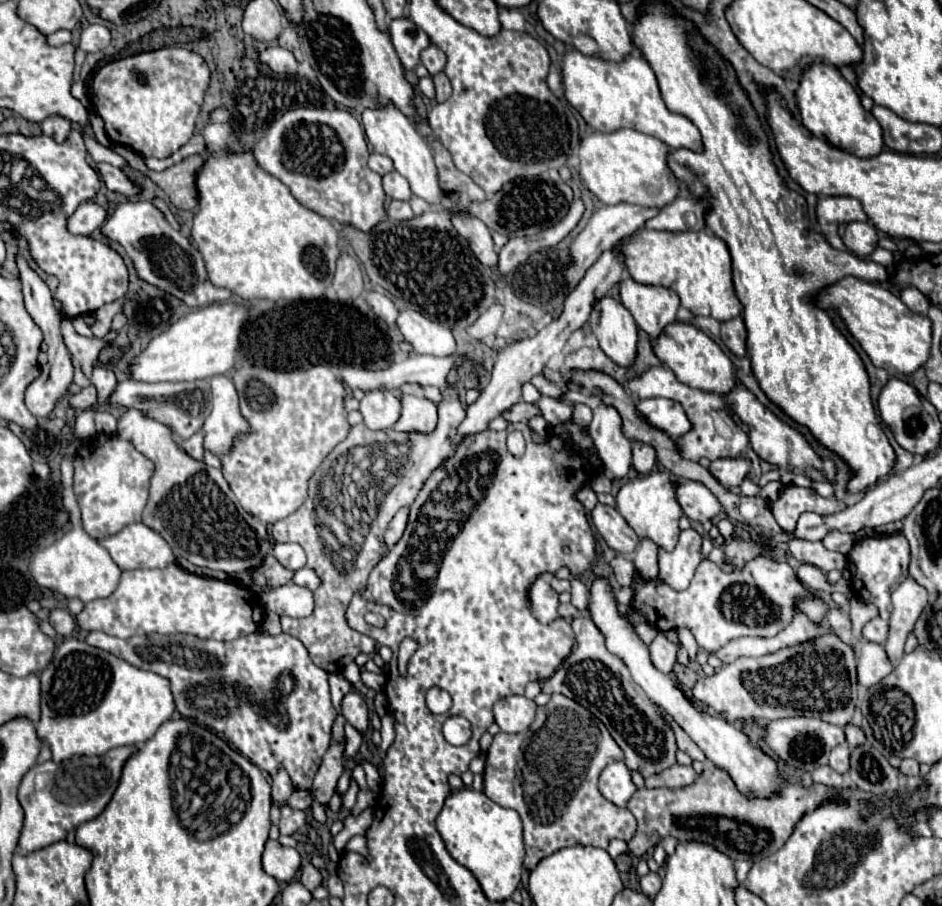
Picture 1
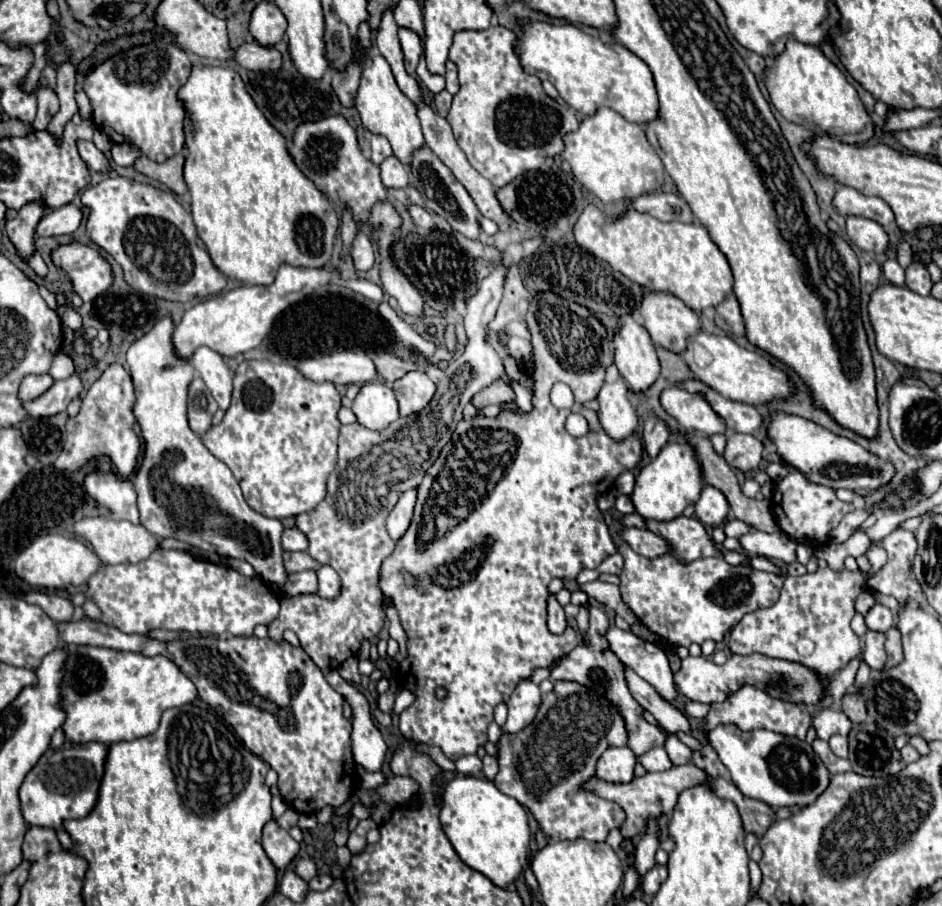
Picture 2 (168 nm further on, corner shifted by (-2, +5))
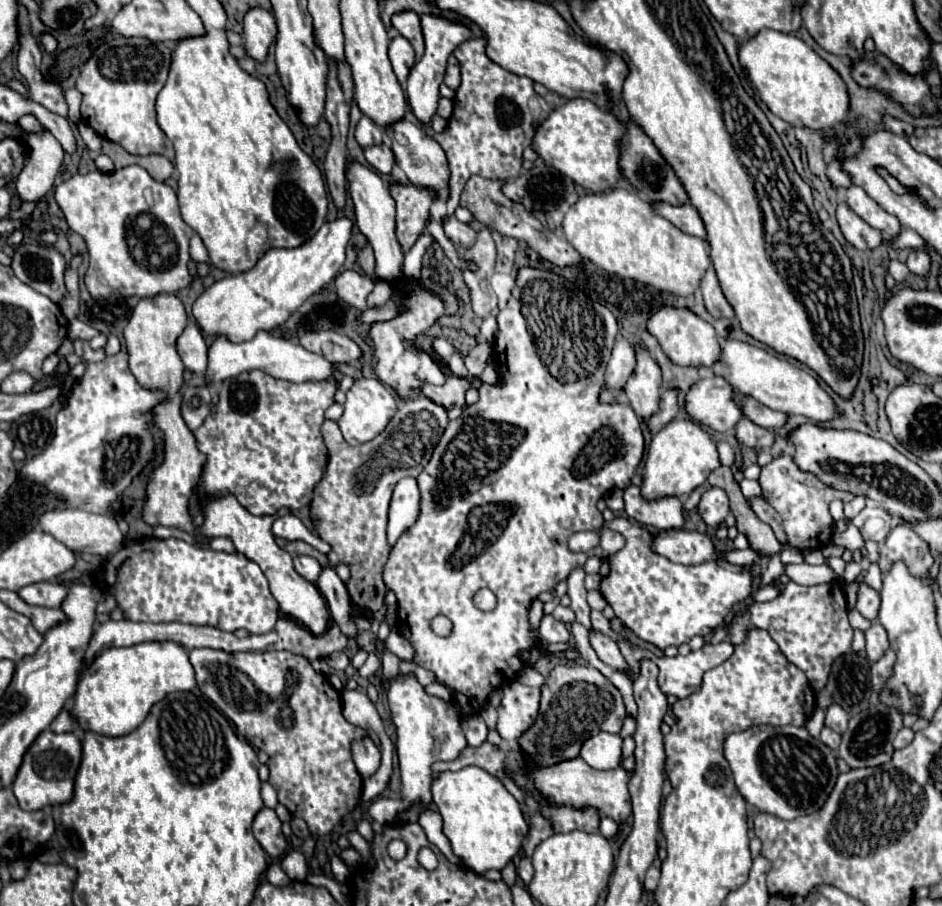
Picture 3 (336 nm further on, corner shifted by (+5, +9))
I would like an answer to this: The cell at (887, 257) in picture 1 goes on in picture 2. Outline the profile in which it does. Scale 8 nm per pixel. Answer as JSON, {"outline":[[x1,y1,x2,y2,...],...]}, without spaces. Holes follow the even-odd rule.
{"outline":[[842,186,836,192,834,206,836,206,838,214,842,214,842,216,854,214,854,216,870,218,882,226,888,226,894,222,894,212,882,198,866,196,866,194,858,192,856,188,850,188,850,186]]}

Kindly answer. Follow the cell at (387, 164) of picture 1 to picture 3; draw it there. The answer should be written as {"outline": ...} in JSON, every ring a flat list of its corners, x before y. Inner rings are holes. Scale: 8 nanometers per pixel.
{"outline":[[363,116,357,124,355,140,359,142,361,148,369,148,369,144,381,144,383,142,383,130,377,124,373,124,367,116]]}

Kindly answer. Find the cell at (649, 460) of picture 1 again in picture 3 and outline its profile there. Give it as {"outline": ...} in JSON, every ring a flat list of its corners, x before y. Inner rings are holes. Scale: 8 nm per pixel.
{"outline":[[661,390,661,398,659,398,659,410,653,412,653,416,649,416,649,420,645,420,647,428,651,434,657,434,665,424,669,424,675,416,677,416,677,390]]}

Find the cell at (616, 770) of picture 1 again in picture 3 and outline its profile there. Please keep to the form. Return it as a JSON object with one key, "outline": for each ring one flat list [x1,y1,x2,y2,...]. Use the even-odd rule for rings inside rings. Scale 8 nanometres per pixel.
{"outline":[[601,732,589,738,581,748,581,758,597,770,613,770,621,766,621,744,623,738,619,734]]}

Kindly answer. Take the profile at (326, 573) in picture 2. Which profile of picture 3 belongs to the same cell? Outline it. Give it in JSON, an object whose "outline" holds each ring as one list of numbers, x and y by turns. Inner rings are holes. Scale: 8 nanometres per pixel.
{"outline":[[325,568,319,578,317,578,317,588,323,594,323,598,327,600,329,612,335,618,335,622,341,626,343,634,347,636,355,636,355,622,349,620,349,610,351,610,351,602,349,602,349,594,345,590,343,580,337,576,337,572,333,568]]}

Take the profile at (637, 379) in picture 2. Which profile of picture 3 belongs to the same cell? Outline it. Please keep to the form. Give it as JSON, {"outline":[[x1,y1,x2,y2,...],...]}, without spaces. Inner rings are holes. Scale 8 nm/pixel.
{"outline":[[637,346,637,364,633,376,625,384,625,396,629,406,639,418,651,416,659,406,661,368,651,358,645,346]]}

